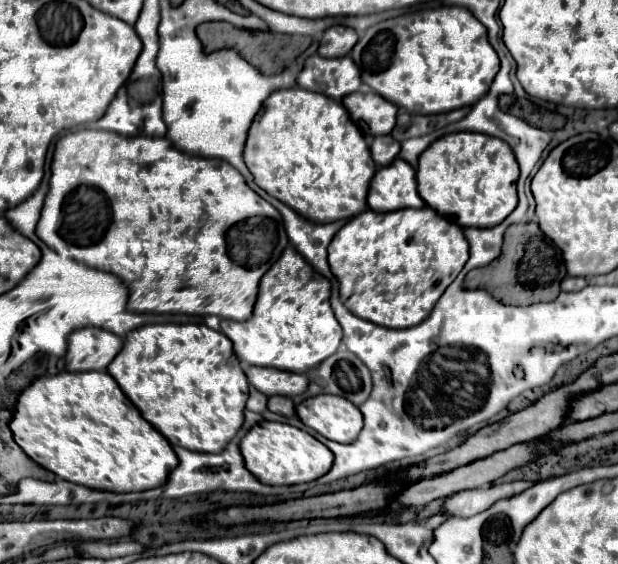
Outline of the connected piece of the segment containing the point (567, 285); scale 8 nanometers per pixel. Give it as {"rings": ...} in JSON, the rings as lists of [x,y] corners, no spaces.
{"rings":[[[565,277],[561,283],[561,291],[579,291],[587,285],[585,277]]]}

